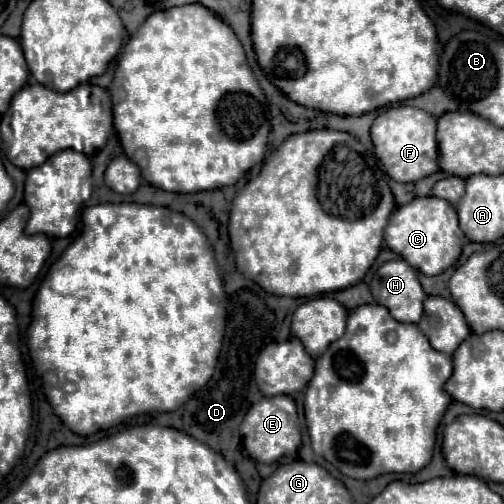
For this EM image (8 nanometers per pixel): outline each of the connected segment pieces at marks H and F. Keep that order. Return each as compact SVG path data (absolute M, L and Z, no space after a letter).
M403 259L383 263L371 281L371 293L379 305L387 307L391 317L401 323L417 323L423 313L425 293L417 271Z
M399 105L381 113L371 125L371 141L375 145L375 155L383 163L387 175L401 183L419 181L439 169L437 165L437 139L435 139L437 119L423 109Z

